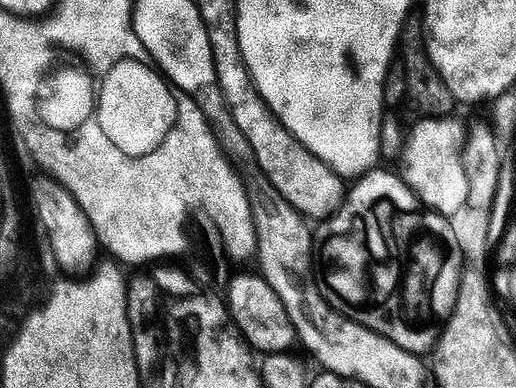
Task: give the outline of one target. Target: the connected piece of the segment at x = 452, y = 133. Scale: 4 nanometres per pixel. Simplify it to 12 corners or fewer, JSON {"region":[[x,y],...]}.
{"region":[[441,113],[417,118],[404,182],[445,217],[467,201],[466,129]]}

